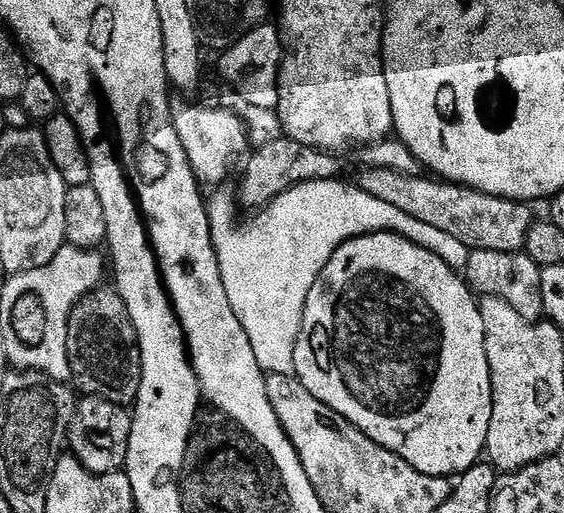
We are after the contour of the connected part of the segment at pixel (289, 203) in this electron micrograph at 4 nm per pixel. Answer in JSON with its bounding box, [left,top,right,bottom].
[208,179,448,377]

